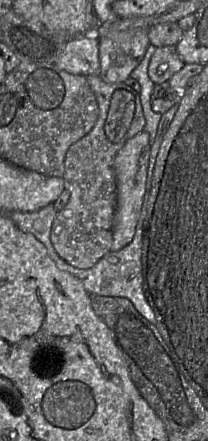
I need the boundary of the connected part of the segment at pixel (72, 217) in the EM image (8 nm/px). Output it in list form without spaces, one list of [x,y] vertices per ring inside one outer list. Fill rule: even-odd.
[[[99,76],[86,77],[96,97],[99,116],[92,130],[66,153],[63,180],[70,198],[65,208],[57,213],[50,233],[59,257],[78,269],[92,268],[111,252],[117,208],[114,159],[129,139],[143,131],[146,123],[139,94],[131,87],[125,83],[107,84]]]

